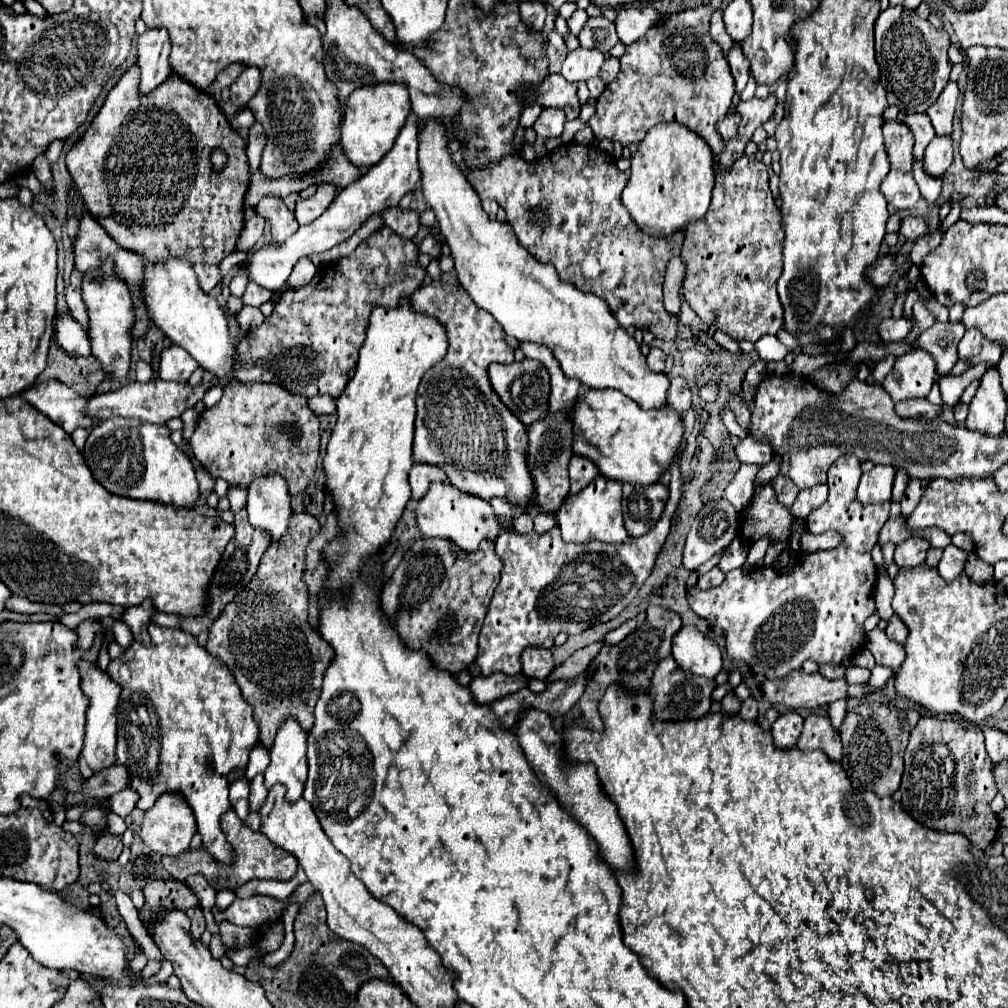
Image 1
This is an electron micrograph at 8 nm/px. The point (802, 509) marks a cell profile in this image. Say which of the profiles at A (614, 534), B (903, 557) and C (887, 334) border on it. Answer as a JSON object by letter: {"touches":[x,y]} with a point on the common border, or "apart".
{"A":"apart","B":"apart","C":"apart"}

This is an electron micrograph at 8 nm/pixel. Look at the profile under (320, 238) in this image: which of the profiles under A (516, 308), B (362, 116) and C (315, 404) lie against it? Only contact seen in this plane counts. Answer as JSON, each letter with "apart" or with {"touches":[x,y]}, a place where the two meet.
{"A":{"touches":[418,161]},"B":{"touches":[394,142]},"C":"apart"}

